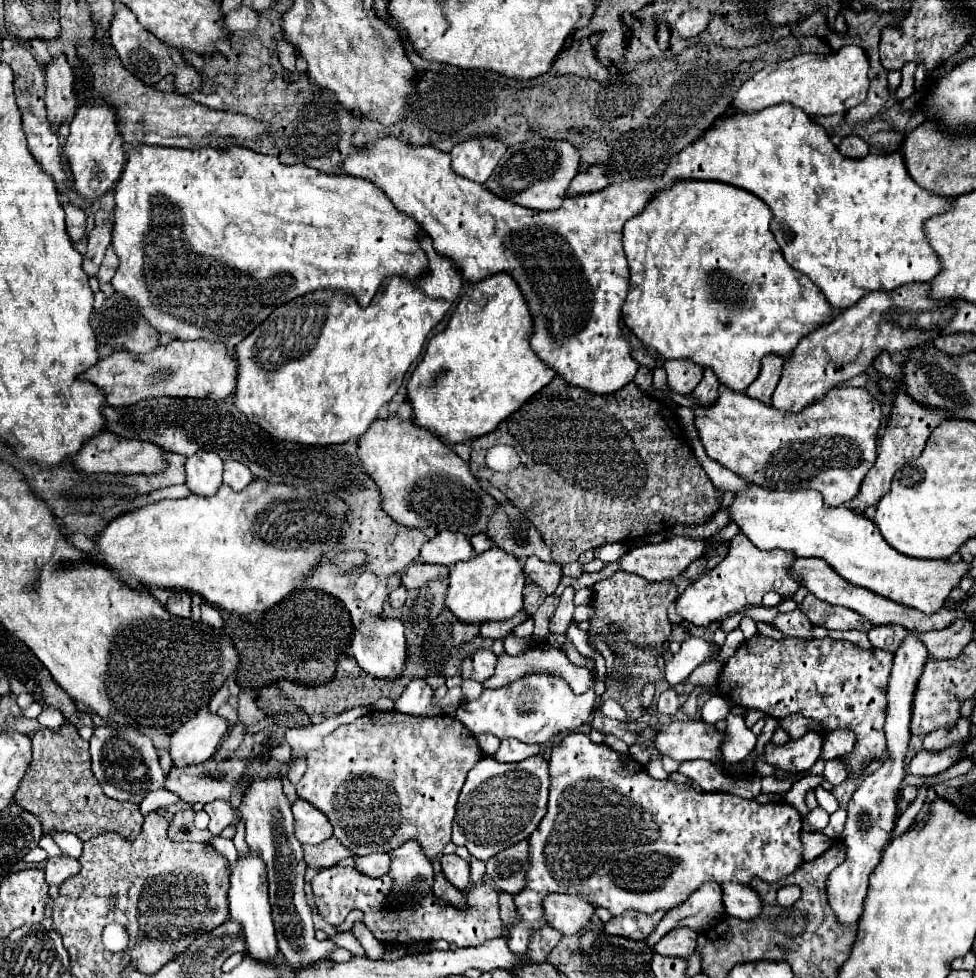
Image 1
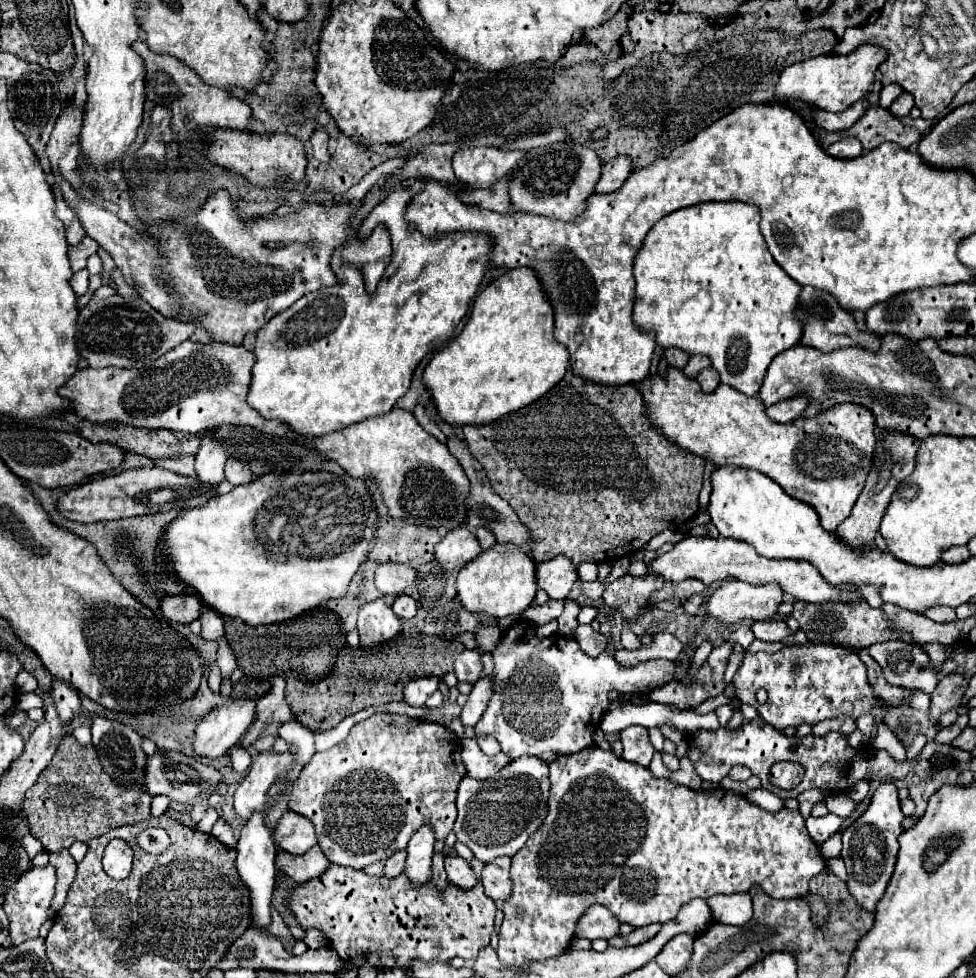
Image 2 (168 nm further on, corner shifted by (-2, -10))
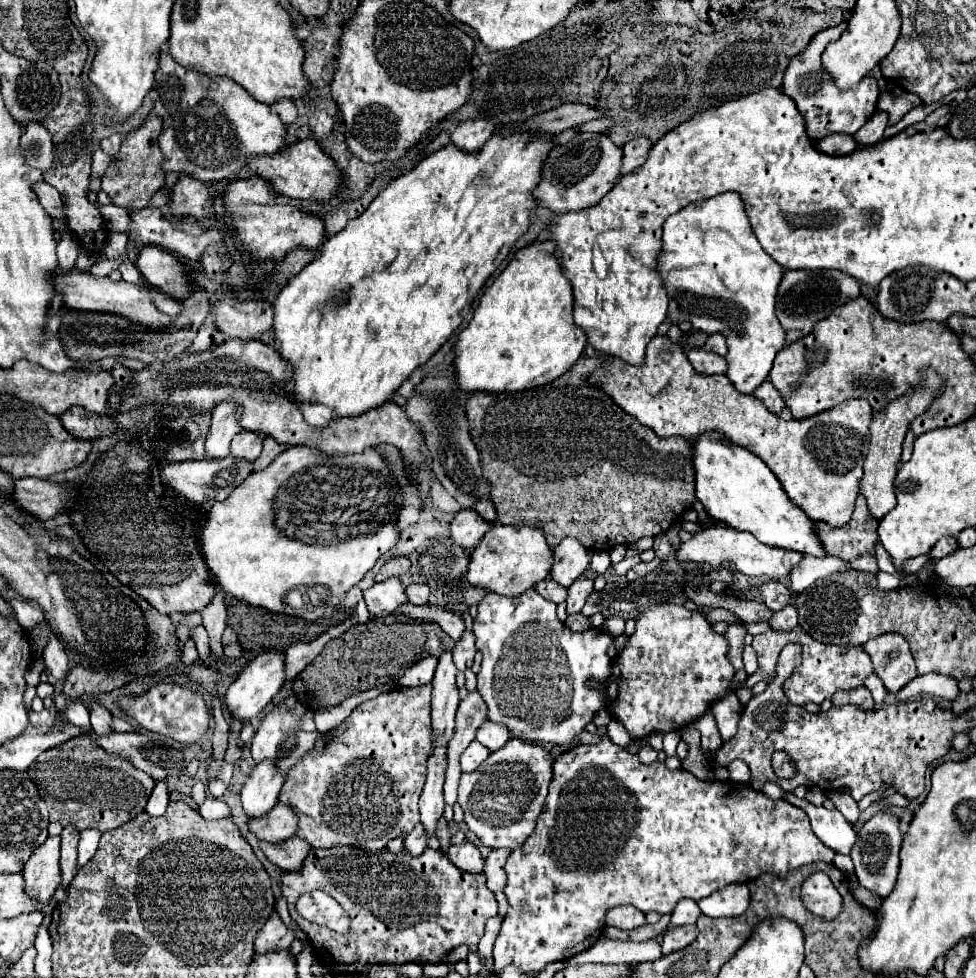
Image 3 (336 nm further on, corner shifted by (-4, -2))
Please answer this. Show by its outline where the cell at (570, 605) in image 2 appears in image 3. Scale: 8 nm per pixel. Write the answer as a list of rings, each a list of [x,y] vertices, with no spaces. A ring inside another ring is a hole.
[[[582,577],[582,579],[576,579],[570,587],[568,587],[568,599],[566,599],[566,605],[568,605],[568,613],[580,613],[580,609],[584,607],[588,595],[592,593],[592,579],[588,577]]]

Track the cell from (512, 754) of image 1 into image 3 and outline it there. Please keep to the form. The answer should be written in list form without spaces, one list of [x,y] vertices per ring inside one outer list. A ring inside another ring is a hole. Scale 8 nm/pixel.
[[[474,741],[474,743],[470,743],[468,749],[462,751],[462,755],[460,755],[460,769],[462,771],[476,771],[480,767],[480,763],[488,755],[490,755],[490,751],[484,745],[480,745],[478,741]]]

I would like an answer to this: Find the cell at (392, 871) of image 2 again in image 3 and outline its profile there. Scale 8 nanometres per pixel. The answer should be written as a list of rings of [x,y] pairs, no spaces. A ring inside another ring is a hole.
[[[418,823],[418,825],[406,835],[404,849],[406,849],[410,855],[420,855],[426,847],[428,847],[428,835],[426,835],[426,831],[424,831],[424,825]]]

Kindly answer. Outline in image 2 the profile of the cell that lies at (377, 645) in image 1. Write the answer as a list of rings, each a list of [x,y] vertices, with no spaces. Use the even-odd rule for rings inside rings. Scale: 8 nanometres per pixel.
[[[382,601],[366,603],[358,611],[358,633],[360,647],[374,649],[382,643],[388,643],[400,633],[400,619],[392,613],[392,609]]]

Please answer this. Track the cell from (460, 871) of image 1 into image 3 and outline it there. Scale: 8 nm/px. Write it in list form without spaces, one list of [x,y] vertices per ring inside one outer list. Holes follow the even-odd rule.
[[[464,841],[460,845],[450,845],[448,849],[448,859],[452,859],[452,863],[468,873],[482,873],[484,869],[484,859],[478,851],[478,847],[470,841]]]

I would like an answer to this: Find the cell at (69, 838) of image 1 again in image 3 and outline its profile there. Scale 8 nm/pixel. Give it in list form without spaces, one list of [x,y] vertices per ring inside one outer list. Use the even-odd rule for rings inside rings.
[[[86,829],[86,831],[82,831],[82,835],[80,835],[80,845],[78,845],[78,863],[82,863],[82,867],[84,867],[84,863],[96,853],[100,835],[102,835],[102,833],[96,831],[96,829]]]

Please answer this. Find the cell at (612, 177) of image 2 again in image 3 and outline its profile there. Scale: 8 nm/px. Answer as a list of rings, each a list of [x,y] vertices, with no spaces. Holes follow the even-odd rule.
[[[636,137],[636,139],[628,141],[622,149],[624,149],[622,173],[630,173],[648,159],[648,153],[652,149],[652,141],[648,137]]]

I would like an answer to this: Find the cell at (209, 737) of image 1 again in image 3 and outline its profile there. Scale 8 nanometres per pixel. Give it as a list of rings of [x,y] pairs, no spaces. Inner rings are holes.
[[[266,651],[266,653],[256,655],[226,691],[228,713],[232,717],[238,717],[242,723],[248,723],[252,717],[264,711],[264,707],[278,695],[282,685],[284,685],[284,653]]]

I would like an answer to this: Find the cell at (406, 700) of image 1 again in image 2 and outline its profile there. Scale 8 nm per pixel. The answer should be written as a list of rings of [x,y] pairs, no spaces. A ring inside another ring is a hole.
[[[422,677],[422,679],[414,679],[406,685],[404,689],[404,701],[410,707],[422,707],[426,703],[426,699],[438,689],[438,679],[434,677]]]

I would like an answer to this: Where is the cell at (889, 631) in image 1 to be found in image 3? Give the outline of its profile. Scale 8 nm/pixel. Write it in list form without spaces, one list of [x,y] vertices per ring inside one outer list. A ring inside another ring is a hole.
[[[880,635],[866,641],[862,649],[870,655],[874,673],[882,679],[890,693],[898,693],[918,675],[908,643],[900,635]]]

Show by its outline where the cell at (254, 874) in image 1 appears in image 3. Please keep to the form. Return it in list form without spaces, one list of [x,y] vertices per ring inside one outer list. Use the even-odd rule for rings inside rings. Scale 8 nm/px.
[[[262,761],[254,765],[250,777],[242,787],[242,805],[246,817],[266,815],[276,805],[284,781],[284,773],[280,773],[280,769],[274,763]]]

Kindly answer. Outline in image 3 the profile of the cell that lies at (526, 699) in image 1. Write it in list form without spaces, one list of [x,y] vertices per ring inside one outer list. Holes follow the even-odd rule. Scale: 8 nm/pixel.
[[[528,589],[518,597],[486,593],[478,605],[472,631],[476,635],[476,649],[484,655],[476,691],[488,705],[488,719],[510,727],[512,737],[564,747],[570,745],[574,737],[584,731],[584,725],[592,721],[594,713],[604,707],[604,691],[590,689],[586,679],[608,679],[610,657],[606,651],[612,643],[612,637],[602,629],[588,629],[584,633],[570,631],[556,617],[556,603],[542,599],[542,595],[538,595],[534,589]]]

